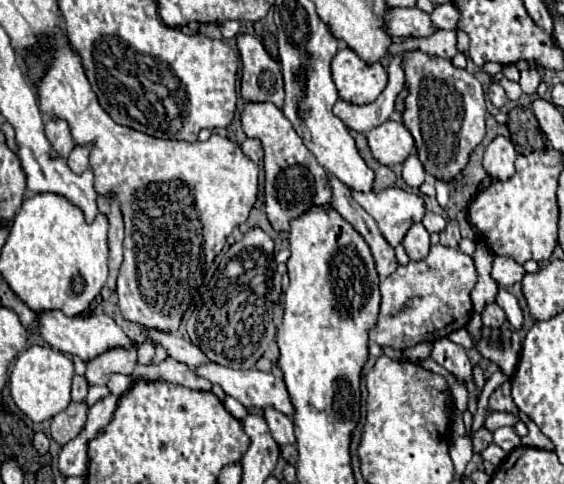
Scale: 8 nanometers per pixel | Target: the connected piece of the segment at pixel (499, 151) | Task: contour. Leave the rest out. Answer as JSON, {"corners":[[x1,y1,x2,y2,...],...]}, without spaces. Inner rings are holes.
{"corners":[[497,137,485,149,483,167,493,179,505,181,515,173,515,159,517,159,517,151,513,143,505,137]]}

